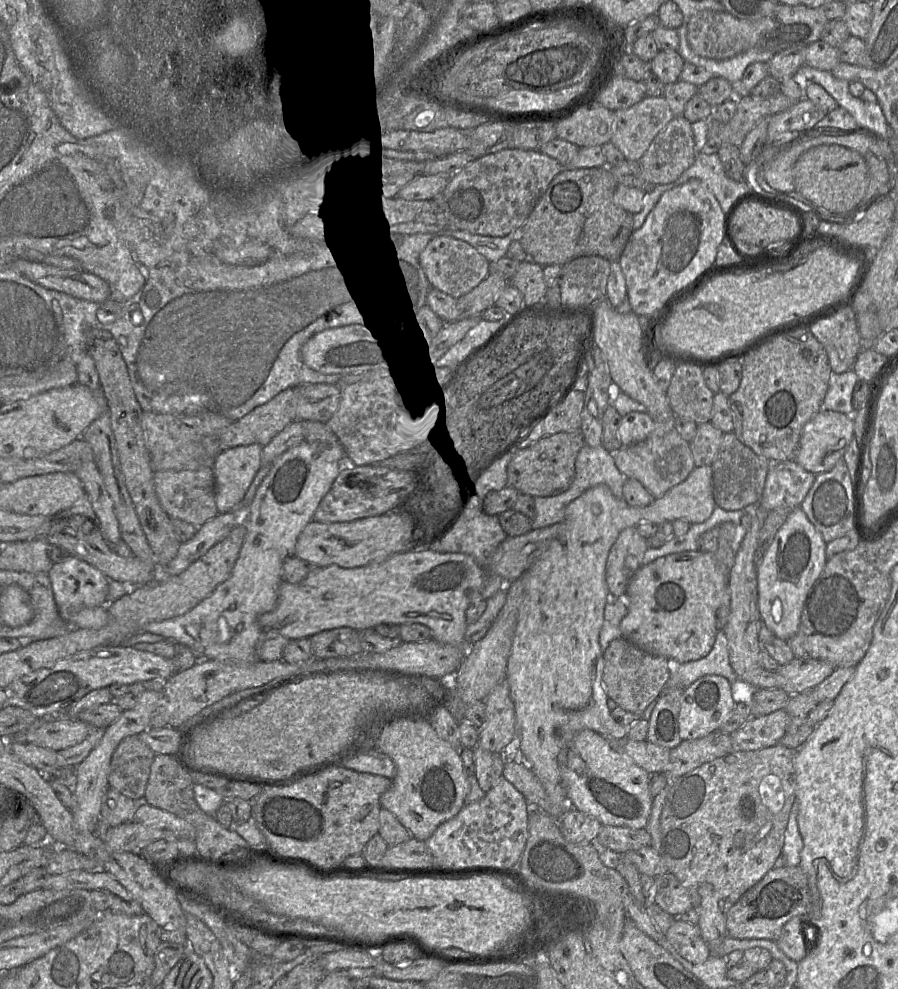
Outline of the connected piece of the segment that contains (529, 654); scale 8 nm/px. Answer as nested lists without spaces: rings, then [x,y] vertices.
[[[711,466],[695,467],[680,484],[646,507],[631,507],[616,498],[605,484],[586,490],[566,508],[562,533],[521,575],[525,596],[520,607],[507,661],[505,680],[514,703],[517,737],[524,762],[536,775],[548,798],[556,805],[569,805],[559,769],[559,755],[573,737],[582,730],[592,730],[605,738],[627,738],[629,727],[618,724],[607,706],[608,696],[602,682],[604,660],[599,634],[609,589],[605,579],[606,561],[621,531],[642,522],[661,524],[685,520],[690,524],[705,522],[712,515],[716,502],[713,496]]]

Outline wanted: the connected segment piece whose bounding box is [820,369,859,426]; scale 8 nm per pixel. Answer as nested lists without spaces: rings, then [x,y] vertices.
[[[850,369],[841,374],[836,374],[832,372],[830,376],[829,388],[820,410],[831,410],[846,414],[853,421],[854,426],[854,420],[858,411],[855,411],[853,409],[851,399],[853,388],[858,380],[859,379],[853,369]]]

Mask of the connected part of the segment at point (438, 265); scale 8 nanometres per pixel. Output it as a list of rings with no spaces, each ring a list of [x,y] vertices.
[[[450,236],[432,239],[419,258],[422,269],[433,287],[455,299],[472,291],[490,273],[490,262],[484,256],[470,244]]]

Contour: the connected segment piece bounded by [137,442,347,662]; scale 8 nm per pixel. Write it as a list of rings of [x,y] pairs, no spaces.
[[[302,442],[280,455],[272,463],[269,473],[258,487],[249,505],[246,517],[247,534],[230,576],[193,609],[185,614],[161,622],[144,625],[137,633],[148,632],[164,639],[181,643],[197,655],[220,662],[254,662],[256,644],[263,634],[258,617],[272,611],[279,600],[279,588],[283,581],[284,561],[294,556],[296,542],[304,528],[314,518],[314,513],[331,489],[333,482],[346,464],[347,456],[340,443],[333,445]]]

